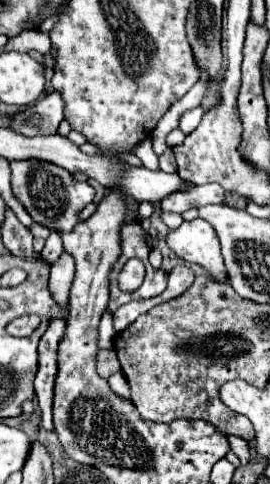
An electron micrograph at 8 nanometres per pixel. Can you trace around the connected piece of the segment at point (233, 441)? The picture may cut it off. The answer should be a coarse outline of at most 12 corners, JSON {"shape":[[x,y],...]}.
{"shape":[[227,435],[231,451],[245,465],[249,461],[247,441]]}

